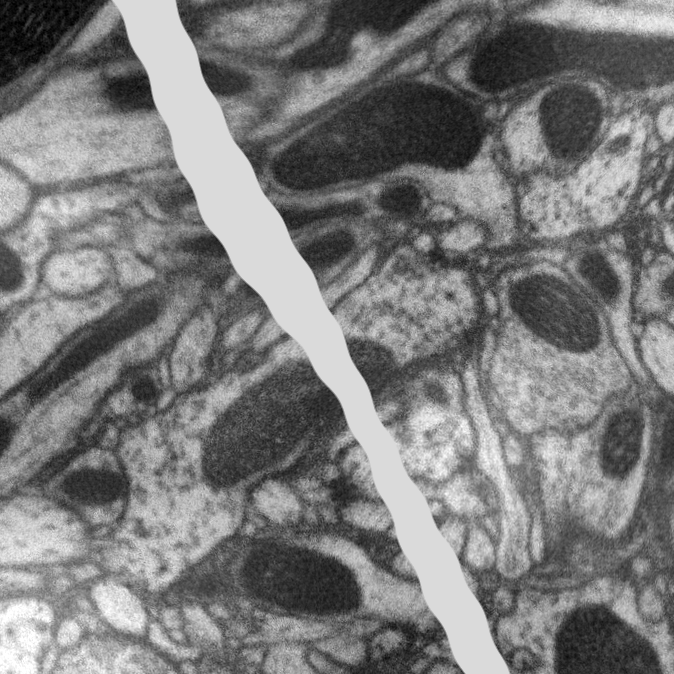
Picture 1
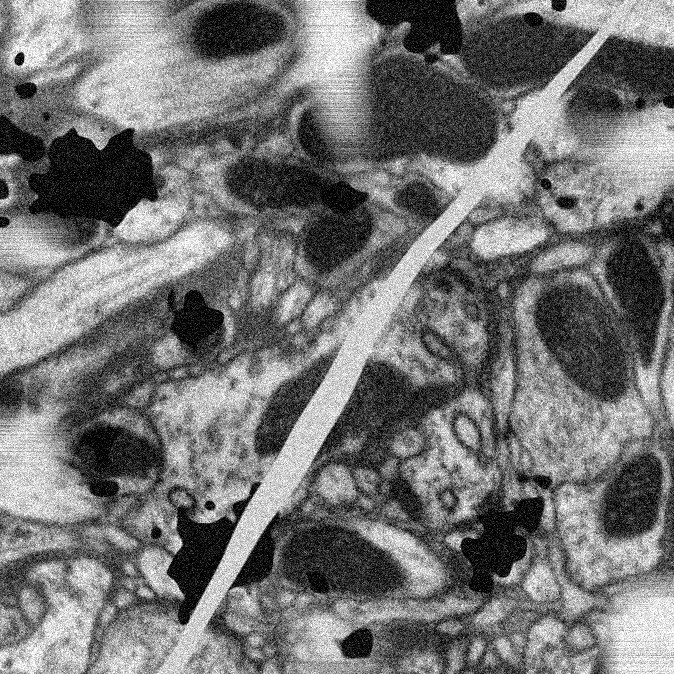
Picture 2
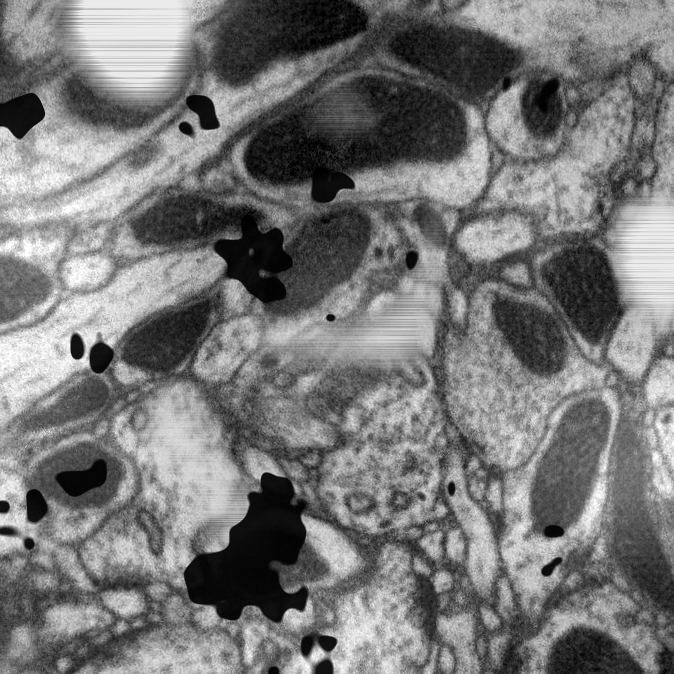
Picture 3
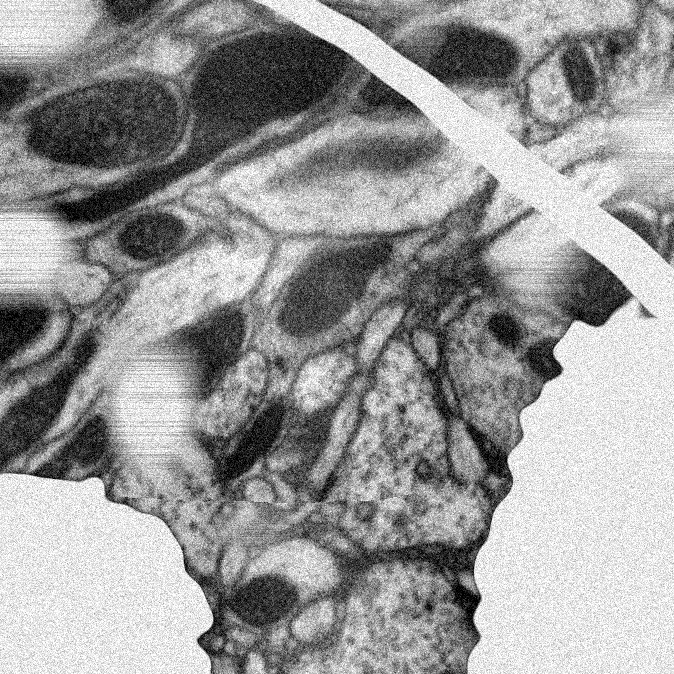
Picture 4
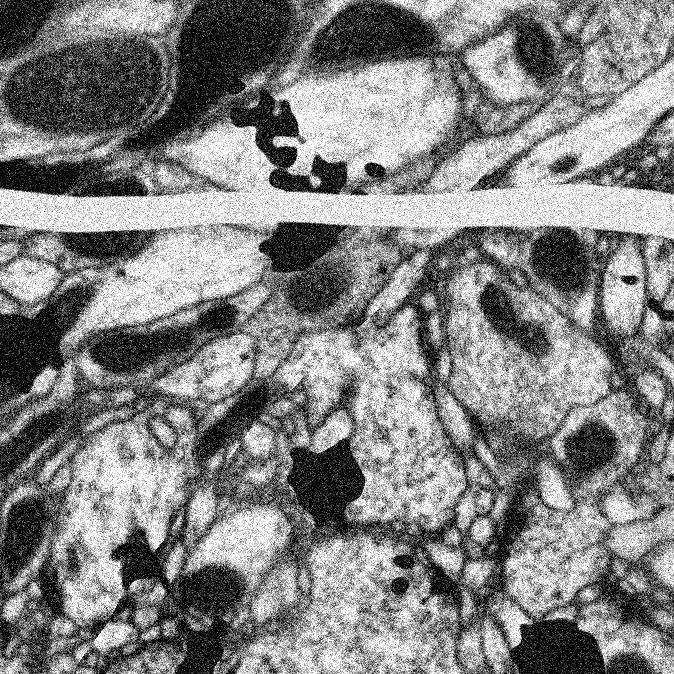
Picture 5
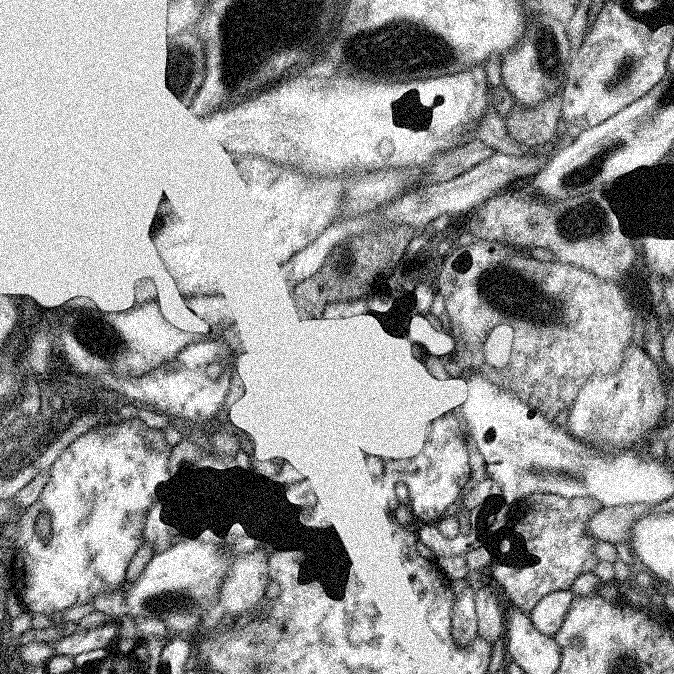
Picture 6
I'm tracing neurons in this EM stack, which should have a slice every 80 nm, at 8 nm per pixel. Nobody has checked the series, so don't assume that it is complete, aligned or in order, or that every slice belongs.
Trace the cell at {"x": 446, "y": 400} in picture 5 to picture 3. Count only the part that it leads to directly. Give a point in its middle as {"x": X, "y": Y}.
{"x": 482, "y": 565}

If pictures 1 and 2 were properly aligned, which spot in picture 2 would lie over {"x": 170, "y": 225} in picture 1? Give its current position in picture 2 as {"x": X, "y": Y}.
{"x": 264, "y": 164}

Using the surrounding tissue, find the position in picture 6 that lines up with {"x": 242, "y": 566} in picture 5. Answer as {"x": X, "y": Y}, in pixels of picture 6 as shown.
{"x": 212, "y": 579}

